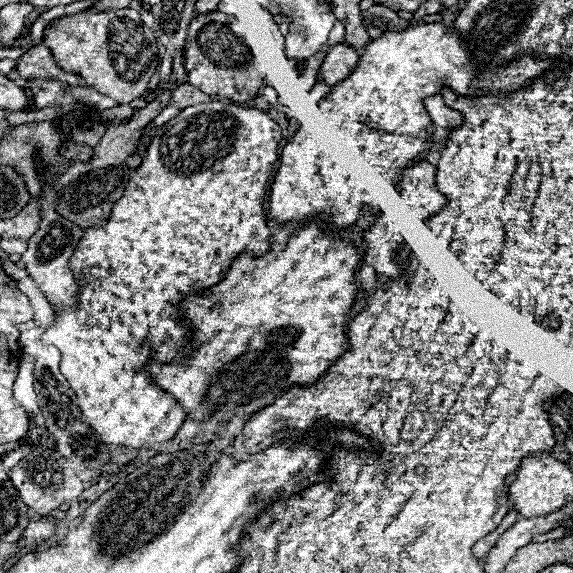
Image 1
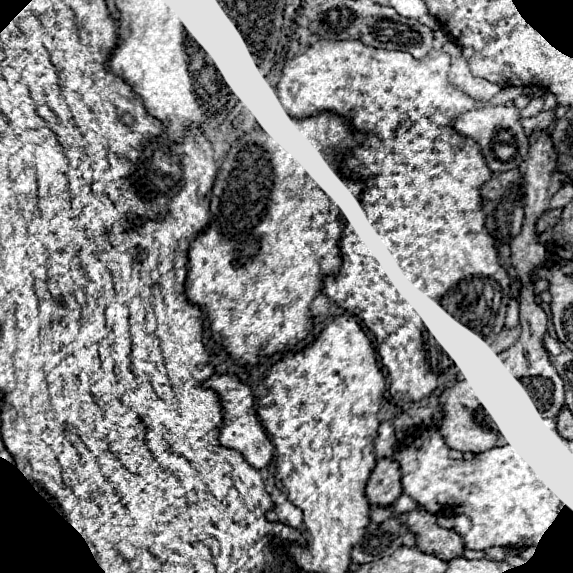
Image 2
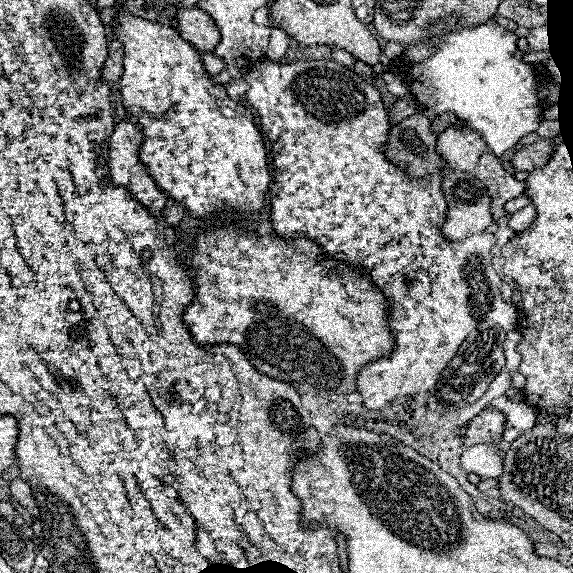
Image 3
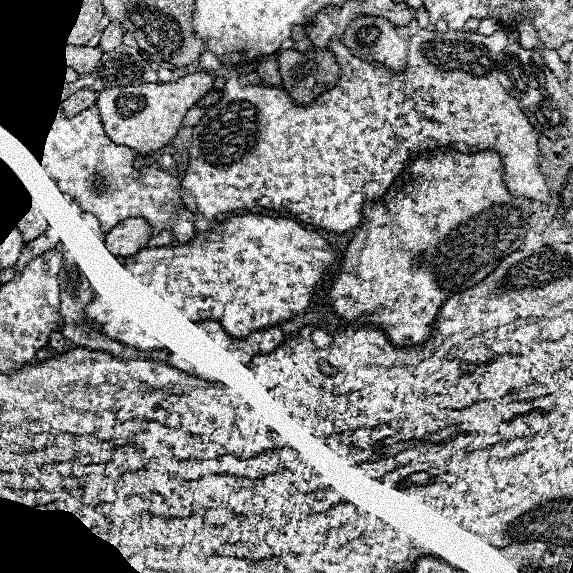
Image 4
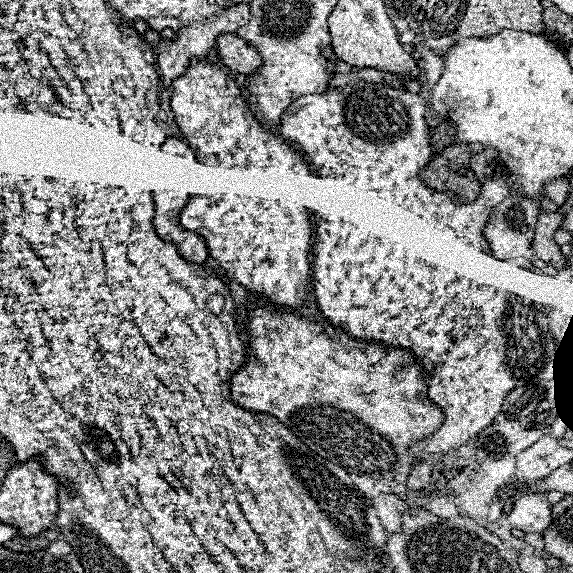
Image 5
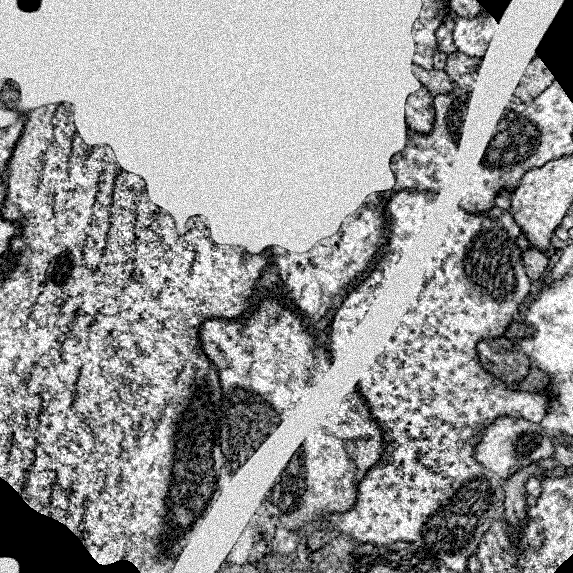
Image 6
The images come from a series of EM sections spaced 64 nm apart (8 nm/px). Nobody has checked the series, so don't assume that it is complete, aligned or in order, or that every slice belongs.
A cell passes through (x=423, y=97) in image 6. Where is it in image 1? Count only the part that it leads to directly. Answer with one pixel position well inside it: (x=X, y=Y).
(x=341, y=60)

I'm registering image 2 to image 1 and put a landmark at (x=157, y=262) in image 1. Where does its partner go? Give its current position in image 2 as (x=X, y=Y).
(x=409, y=203)

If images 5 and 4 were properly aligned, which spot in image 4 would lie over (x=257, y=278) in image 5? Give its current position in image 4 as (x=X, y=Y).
(x=311, y=289)

